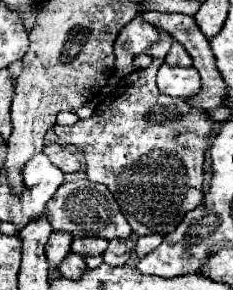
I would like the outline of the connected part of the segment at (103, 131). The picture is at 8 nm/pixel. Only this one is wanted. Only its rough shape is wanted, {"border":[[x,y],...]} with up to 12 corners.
{"border":[[171,46],[55,126],[135,236],[203,204],[213,120],[159,92]]}

